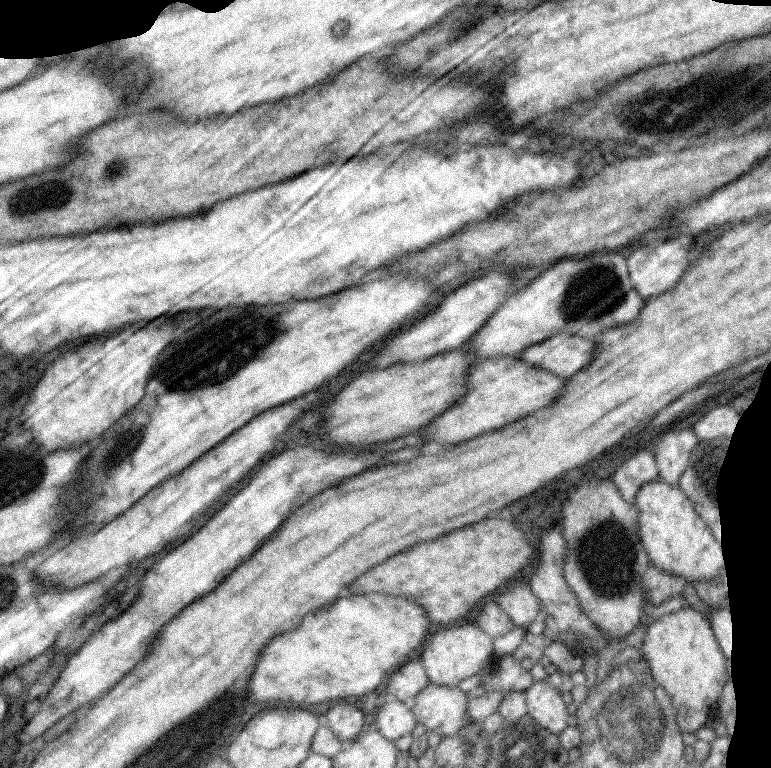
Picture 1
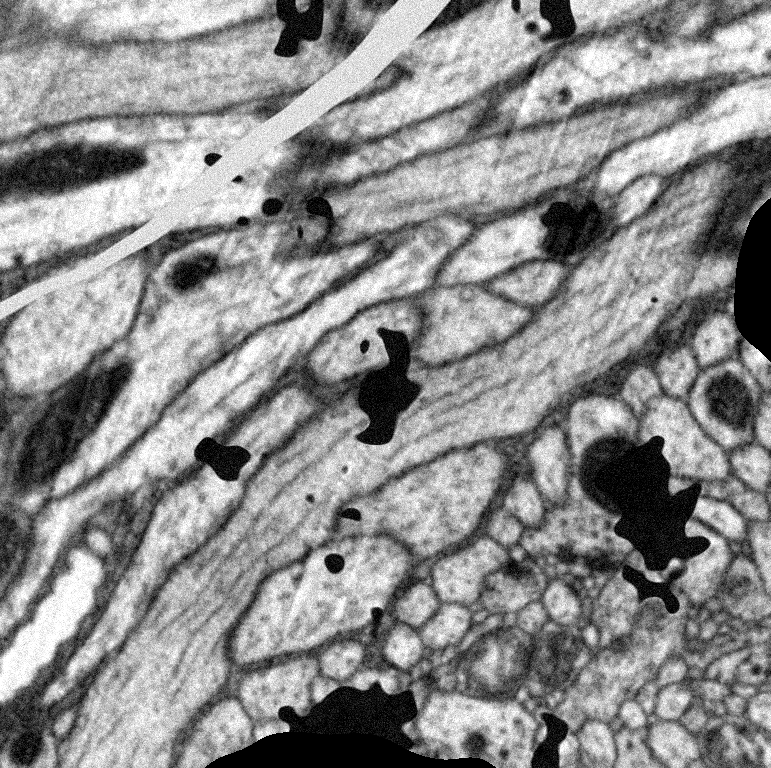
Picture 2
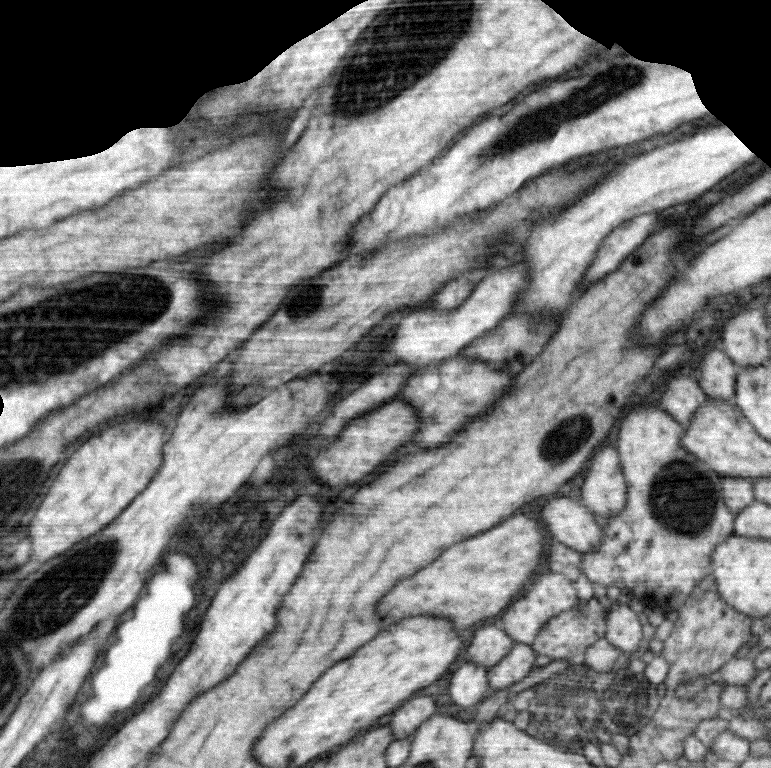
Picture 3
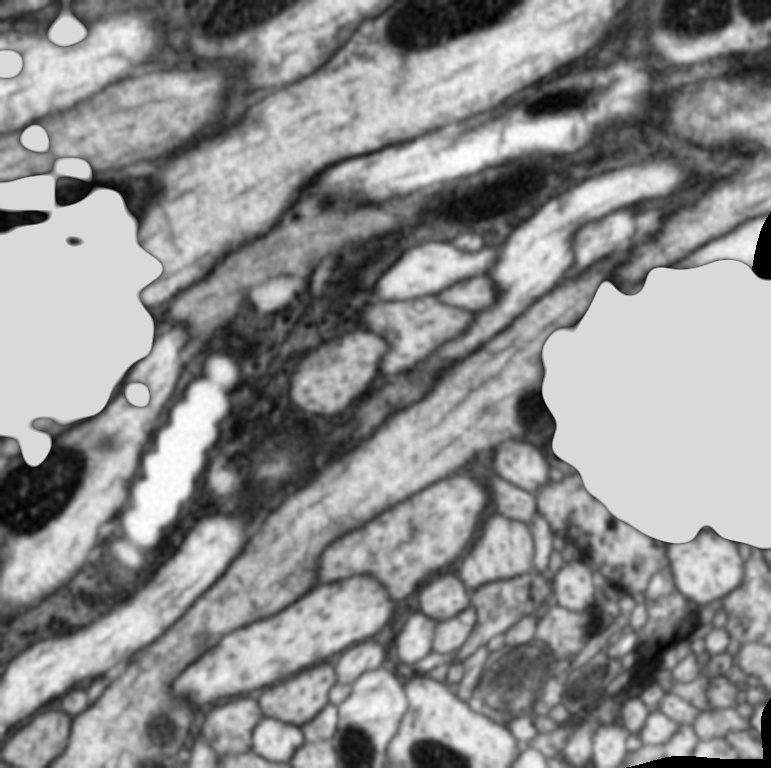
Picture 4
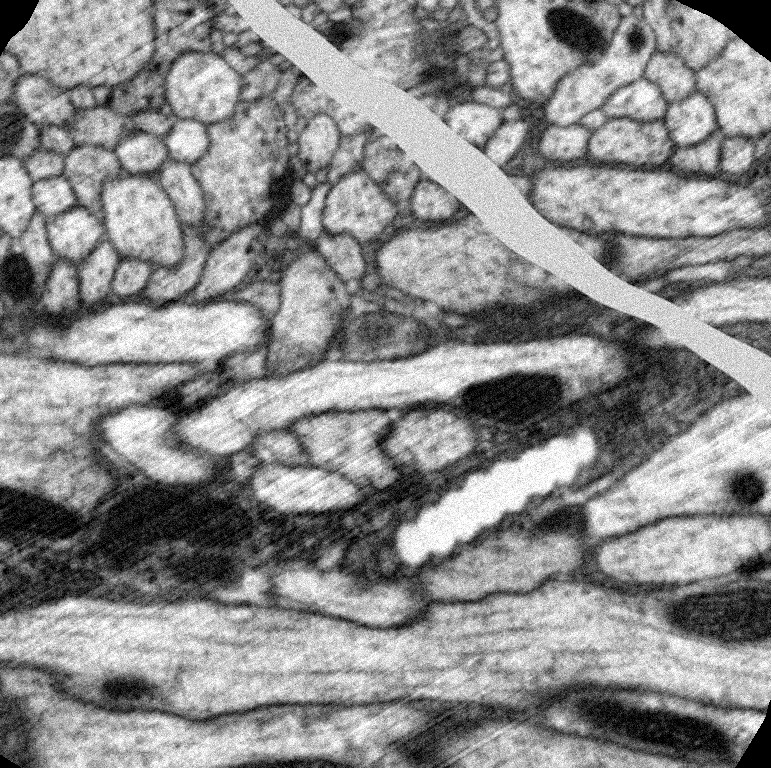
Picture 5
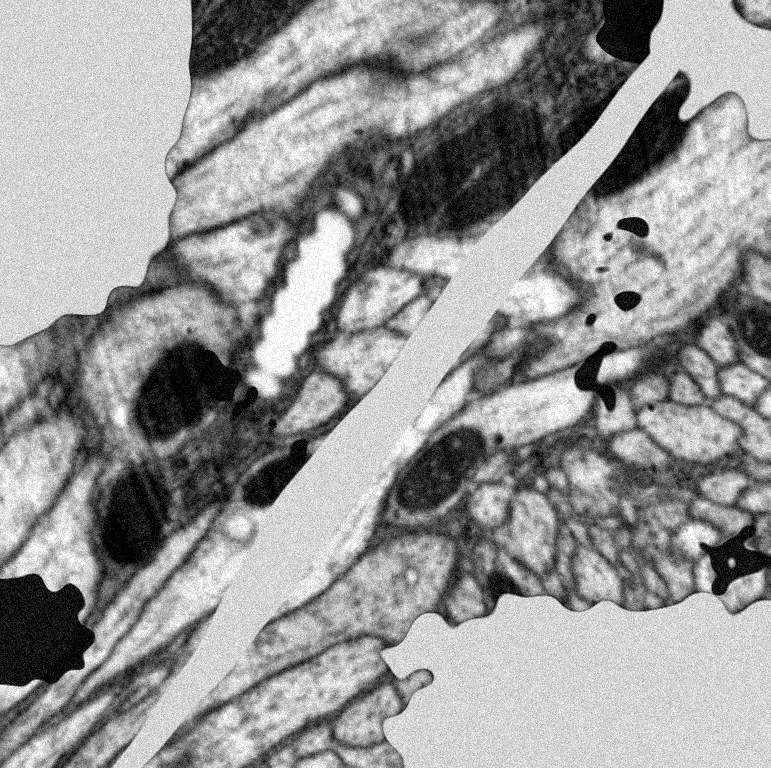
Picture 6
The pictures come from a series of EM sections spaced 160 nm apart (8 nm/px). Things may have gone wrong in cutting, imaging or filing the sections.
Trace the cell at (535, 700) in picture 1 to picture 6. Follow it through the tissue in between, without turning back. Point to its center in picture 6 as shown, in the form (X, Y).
(595, 580)

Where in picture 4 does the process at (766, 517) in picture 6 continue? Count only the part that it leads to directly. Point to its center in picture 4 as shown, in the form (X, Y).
(758, 611)

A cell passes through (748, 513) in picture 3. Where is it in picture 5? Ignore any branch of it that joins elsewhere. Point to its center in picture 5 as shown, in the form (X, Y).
(188, 141)

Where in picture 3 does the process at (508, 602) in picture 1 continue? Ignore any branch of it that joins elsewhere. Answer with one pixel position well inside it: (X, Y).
(570, 521)

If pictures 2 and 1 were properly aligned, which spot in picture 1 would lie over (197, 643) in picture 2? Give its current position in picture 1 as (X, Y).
(173, 706)

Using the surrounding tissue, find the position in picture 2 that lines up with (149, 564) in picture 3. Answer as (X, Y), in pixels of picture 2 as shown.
(103, 458)

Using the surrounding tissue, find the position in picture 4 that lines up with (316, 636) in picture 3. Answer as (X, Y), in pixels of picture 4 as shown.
(288, 561)

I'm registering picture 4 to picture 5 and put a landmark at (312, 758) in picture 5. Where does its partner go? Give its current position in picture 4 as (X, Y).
(254, 38)

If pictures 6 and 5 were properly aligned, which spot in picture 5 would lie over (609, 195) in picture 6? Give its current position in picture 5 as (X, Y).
(80, 502)

